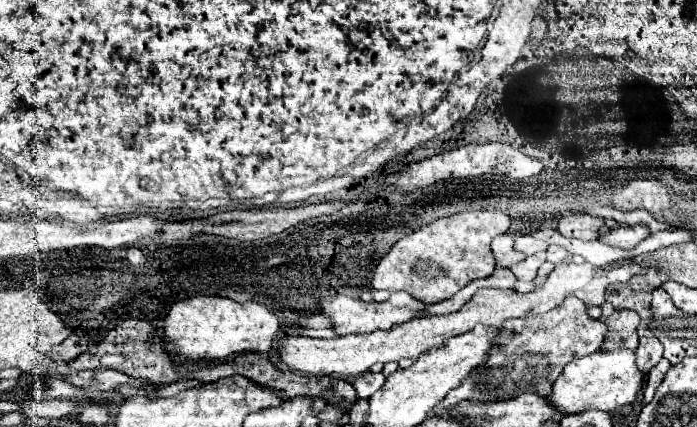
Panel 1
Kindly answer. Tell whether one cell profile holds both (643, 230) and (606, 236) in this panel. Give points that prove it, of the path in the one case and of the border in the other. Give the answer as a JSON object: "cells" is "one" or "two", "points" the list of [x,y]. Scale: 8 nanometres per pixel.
{"cells":"one","points":[[627,237]]}

